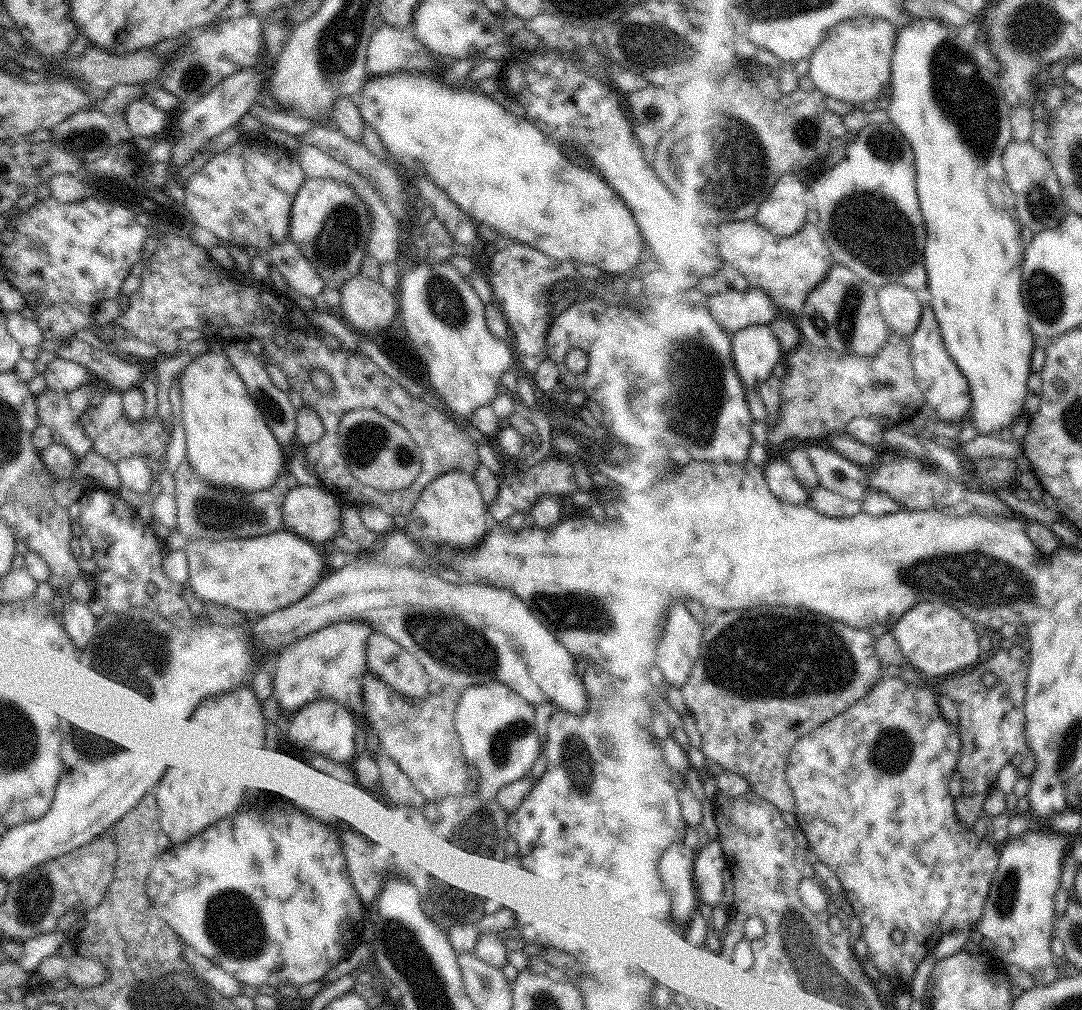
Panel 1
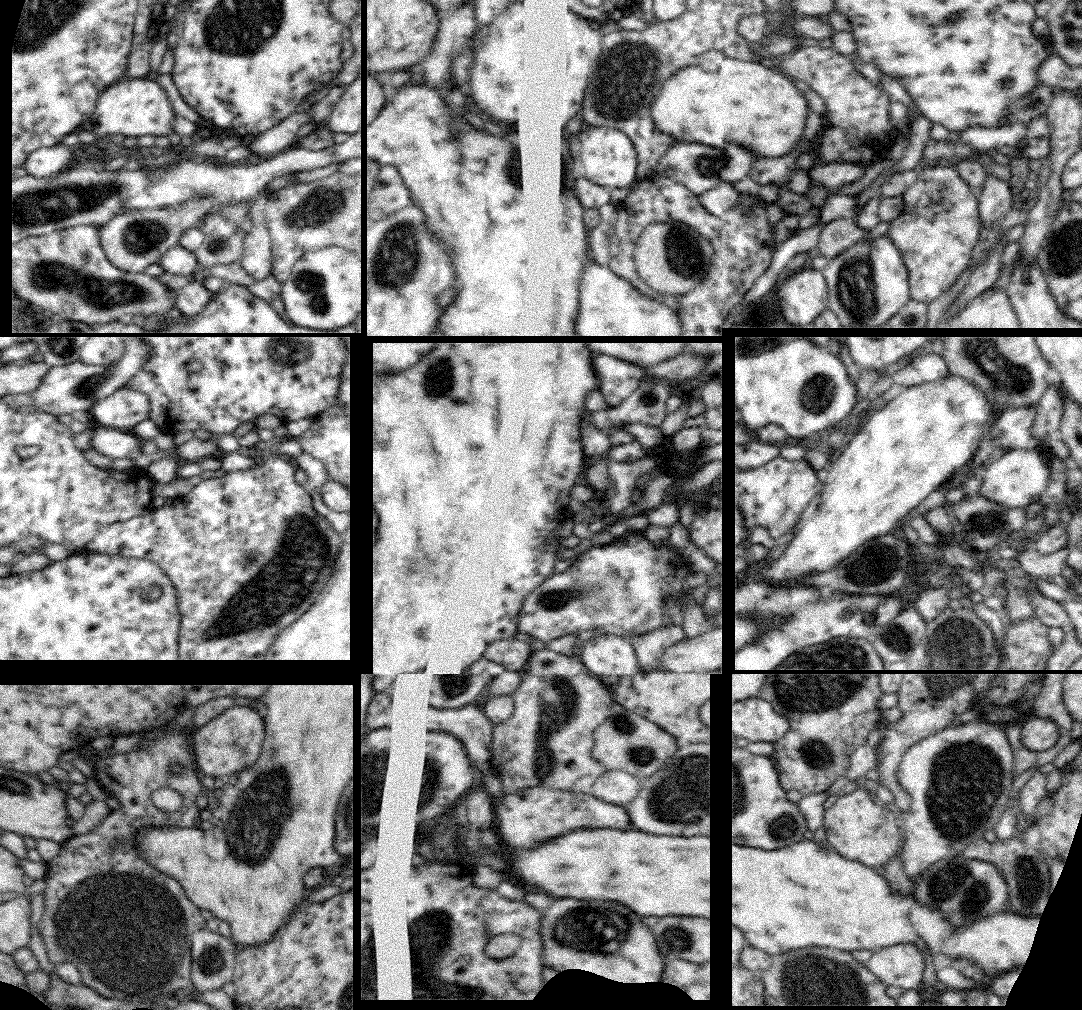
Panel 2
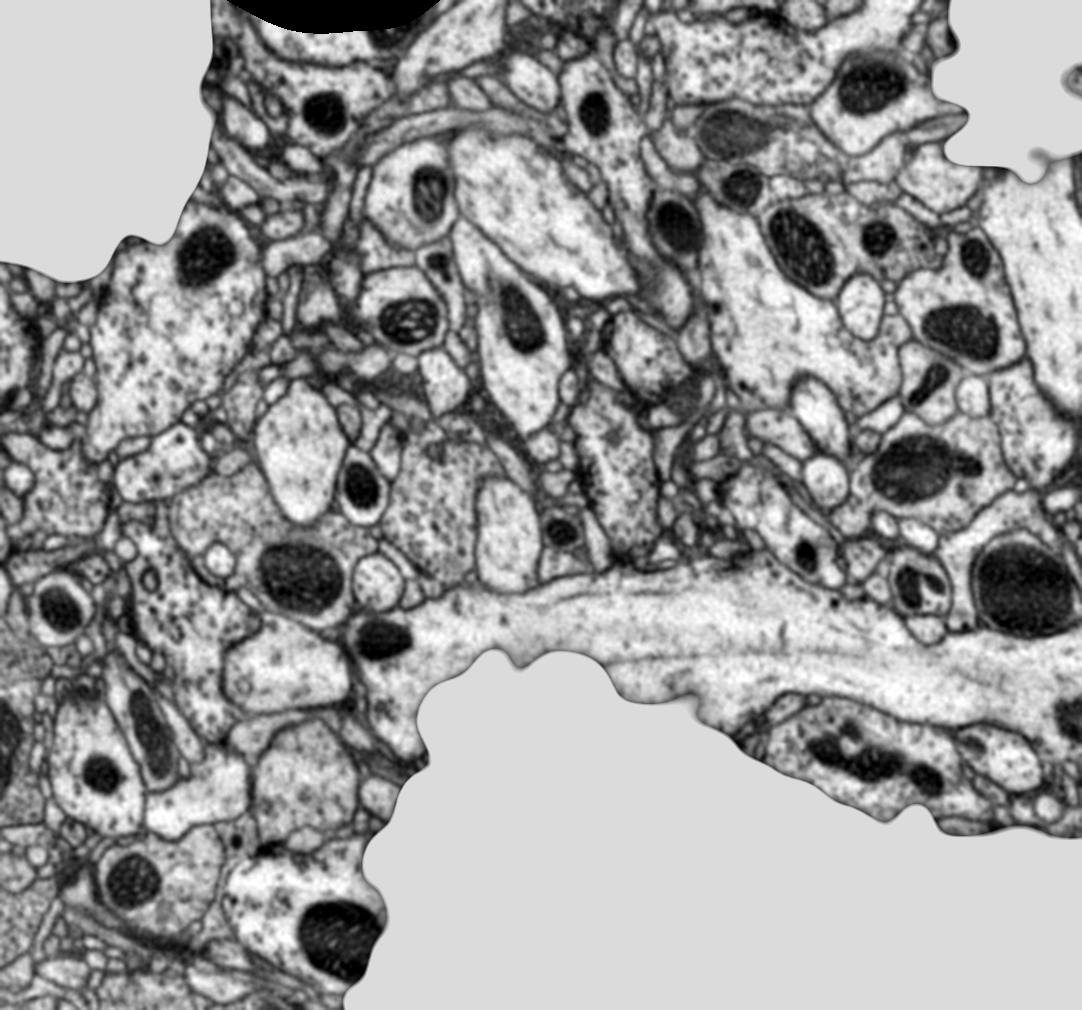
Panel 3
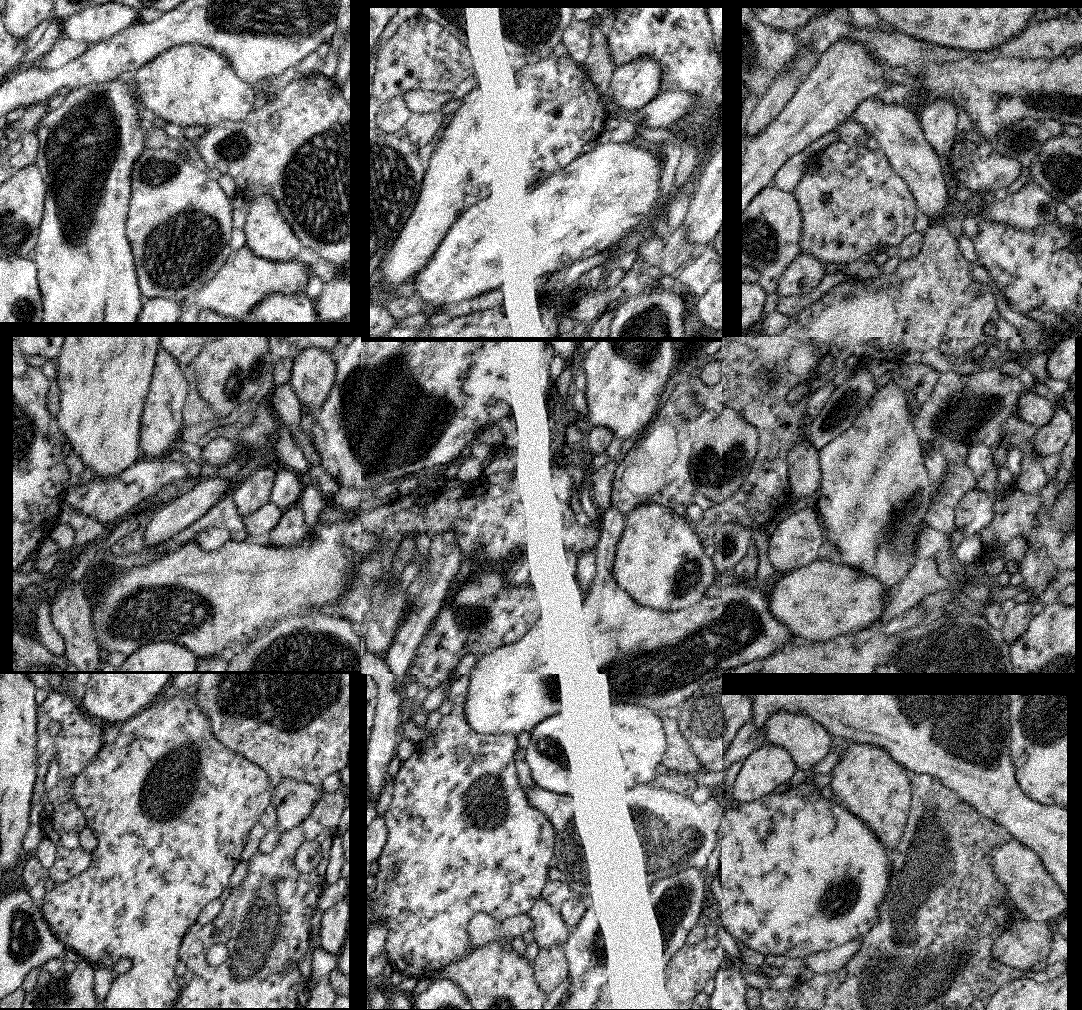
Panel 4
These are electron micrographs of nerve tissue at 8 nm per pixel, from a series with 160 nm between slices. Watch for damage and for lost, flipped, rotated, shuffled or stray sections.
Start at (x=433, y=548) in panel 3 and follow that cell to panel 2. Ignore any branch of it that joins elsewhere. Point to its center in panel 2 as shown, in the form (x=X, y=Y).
(x=735, y=248)

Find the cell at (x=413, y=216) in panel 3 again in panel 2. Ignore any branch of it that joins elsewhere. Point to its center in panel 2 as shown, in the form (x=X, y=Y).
(x=992, y=348)

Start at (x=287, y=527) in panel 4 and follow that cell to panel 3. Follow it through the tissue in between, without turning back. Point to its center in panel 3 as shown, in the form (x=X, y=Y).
(x=862, y=556)

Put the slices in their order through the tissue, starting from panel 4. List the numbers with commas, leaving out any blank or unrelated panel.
4, 1, 2, 3

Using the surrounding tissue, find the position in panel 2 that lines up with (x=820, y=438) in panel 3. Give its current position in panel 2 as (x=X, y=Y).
(x=641, y=656)

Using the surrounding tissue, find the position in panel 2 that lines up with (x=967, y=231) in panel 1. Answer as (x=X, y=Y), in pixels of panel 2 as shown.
(x=669, y=869)

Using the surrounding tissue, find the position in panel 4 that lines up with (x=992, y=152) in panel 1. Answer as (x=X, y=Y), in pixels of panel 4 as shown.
(x=56, y=182)

